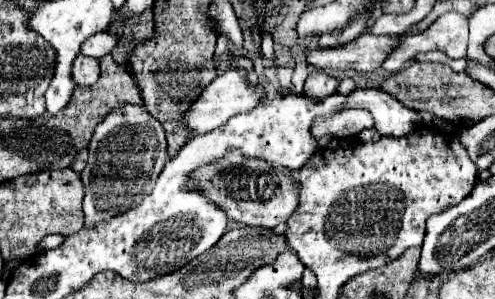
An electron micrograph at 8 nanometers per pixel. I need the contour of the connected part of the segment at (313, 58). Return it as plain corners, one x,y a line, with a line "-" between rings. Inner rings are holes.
364,32
350,44
340,48
306,50
308,62
316,68
340,68
356,72
374,72
382,68
384,60
400,46
400,36
372,36

